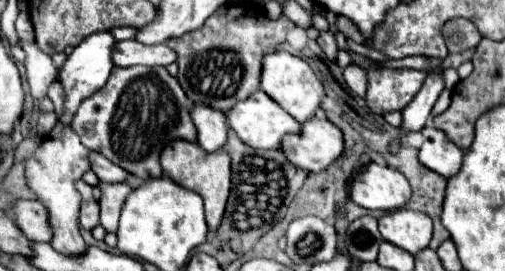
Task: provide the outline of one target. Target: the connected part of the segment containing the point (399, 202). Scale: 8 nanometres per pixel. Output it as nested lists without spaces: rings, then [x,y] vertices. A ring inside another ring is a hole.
[[[372,163],[350,181],[350,199],[364,209],[396,211],[406,207],[410,197],[408,179],[386,165]]]

